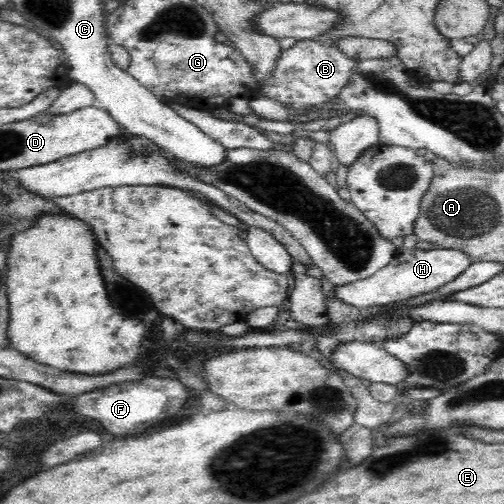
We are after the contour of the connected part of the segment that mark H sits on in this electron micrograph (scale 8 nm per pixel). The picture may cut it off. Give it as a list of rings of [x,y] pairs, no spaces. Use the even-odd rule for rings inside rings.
[[[428,246],[414,249],[403,249],[384,268],[378,270],[358,282],[342,286],[336,285],[335,297],[342,302],[357,306],[365,311],[369,307],[380,306],[393,302],[404,302],[406,299],[433,292],[460,276],[470,264],[472,259],[468,254],[449,248],[434,249]]]

